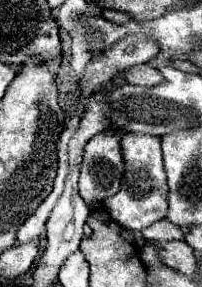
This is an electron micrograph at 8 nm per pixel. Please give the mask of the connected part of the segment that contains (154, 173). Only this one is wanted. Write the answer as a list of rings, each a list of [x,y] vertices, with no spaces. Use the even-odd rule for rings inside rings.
[[[123,133],[121,135],[121,149],[125,159],[123,171],[123,185],[115,197],[103,201],[107,213],[125,229],[141,231],[155,221],[167,217],[167,197],[169,189],[165,183],[165,169],[163,169],[163,155],[161,155],[161,139],[153,135],[139,135],[139,133]]]

